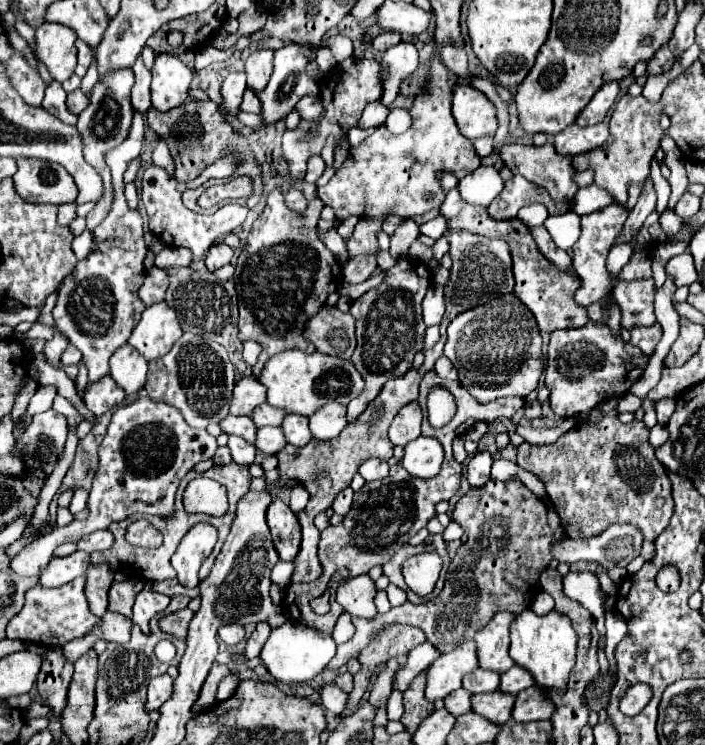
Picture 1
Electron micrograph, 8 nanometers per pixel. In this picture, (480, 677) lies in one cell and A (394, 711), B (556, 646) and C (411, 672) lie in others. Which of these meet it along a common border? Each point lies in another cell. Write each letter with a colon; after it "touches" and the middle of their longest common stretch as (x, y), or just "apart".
A: apart
B: apart
C: apart

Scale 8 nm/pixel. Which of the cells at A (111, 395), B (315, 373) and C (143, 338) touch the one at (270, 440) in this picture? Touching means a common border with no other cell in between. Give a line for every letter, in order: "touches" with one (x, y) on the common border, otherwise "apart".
A: apart
B: apart
C: apart

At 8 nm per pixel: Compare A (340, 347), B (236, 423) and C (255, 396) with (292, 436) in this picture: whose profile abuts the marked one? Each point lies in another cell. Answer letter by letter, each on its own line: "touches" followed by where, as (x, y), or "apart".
A: apart
B: apart
C: apart

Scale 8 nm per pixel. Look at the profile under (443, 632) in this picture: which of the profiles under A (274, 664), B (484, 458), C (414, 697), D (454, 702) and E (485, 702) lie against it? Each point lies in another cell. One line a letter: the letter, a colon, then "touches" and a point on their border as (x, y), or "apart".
A: touches (333, 658)
B: touches (482, 485)
C: apart
D: apart
E: apart

